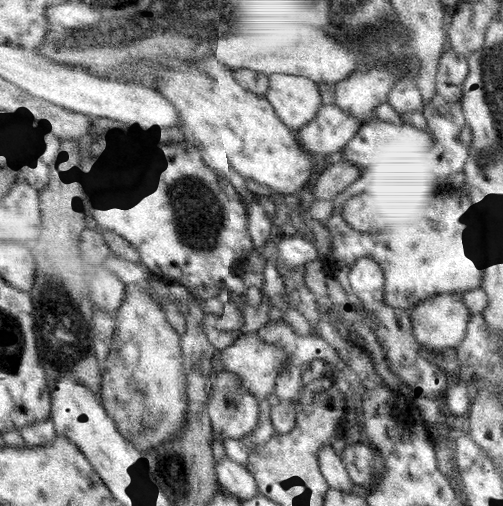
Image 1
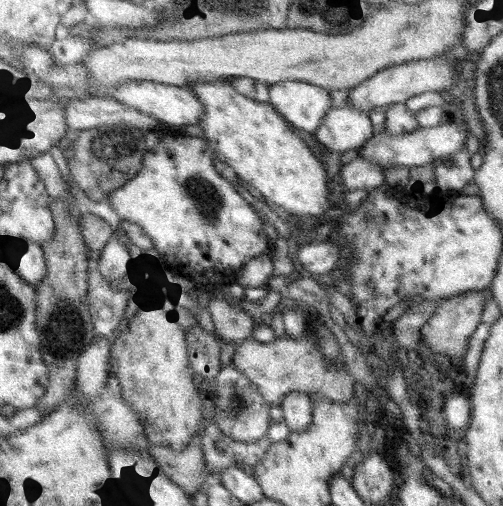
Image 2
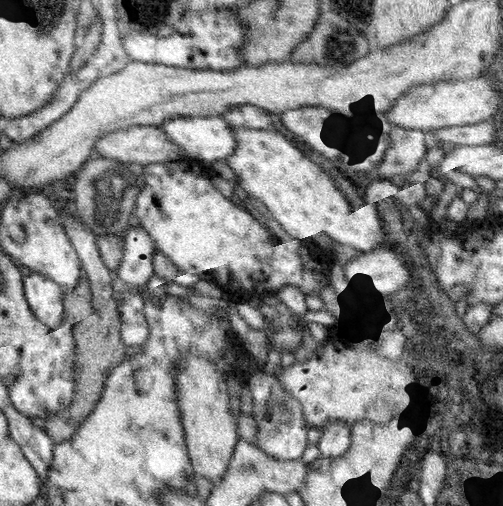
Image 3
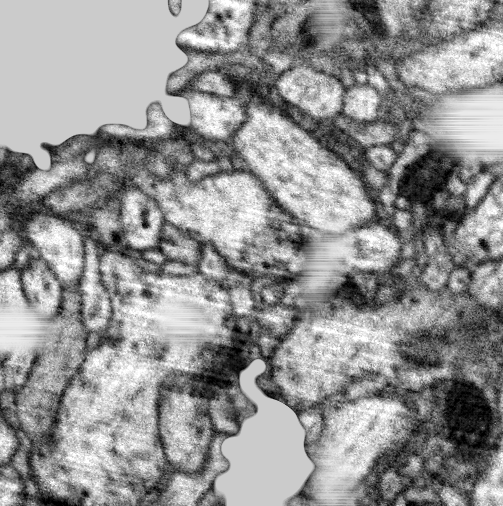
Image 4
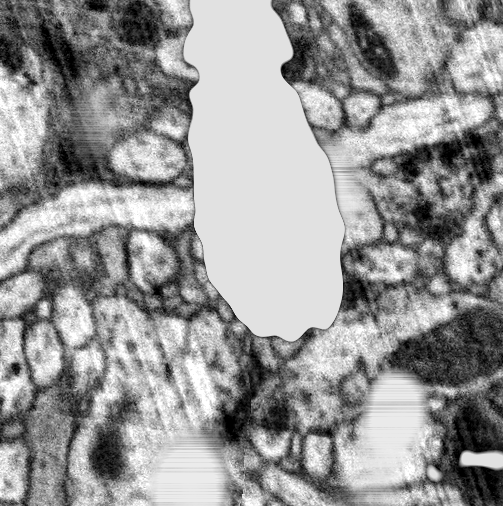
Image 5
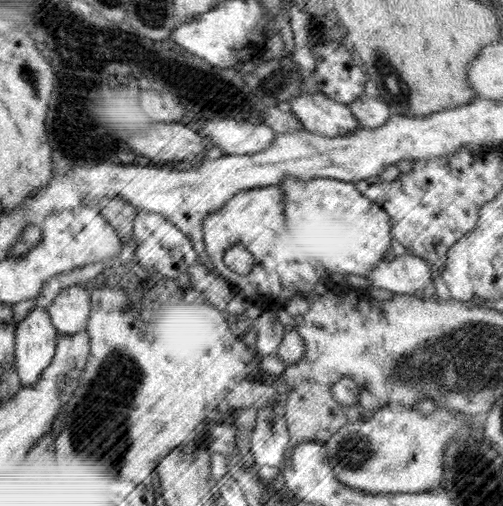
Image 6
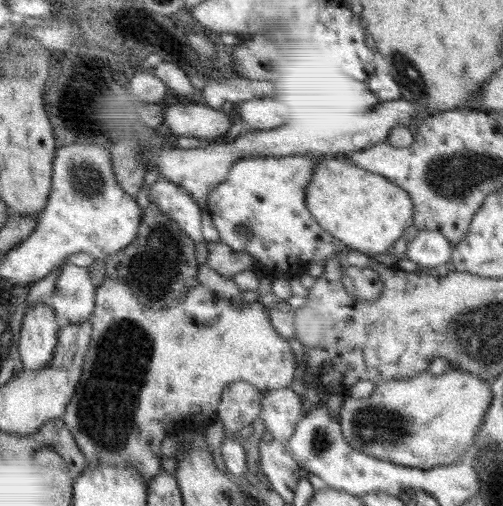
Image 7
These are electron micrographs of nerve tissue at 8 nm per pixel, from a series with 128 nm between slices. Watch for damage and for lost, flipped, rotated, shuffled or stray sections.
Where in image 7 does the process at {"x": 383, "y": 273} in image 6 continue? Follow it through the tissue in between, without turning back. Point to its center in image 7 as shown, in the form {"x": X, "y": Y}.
{"x": 429, "y": 250}

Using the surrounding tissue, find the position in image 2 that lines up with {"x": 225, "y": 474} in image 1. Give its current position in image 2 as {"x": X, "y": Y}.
{"x": 223, "y": 481}

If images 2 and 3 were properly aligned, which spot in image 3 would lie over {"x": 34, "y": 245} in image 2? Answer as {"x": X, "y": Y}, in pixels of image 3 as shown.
{"x": 44, "y": 271}

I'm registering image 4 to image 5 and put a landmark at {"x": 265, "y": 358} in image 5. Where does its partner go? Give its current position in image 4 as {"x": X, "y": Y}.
{"x": 264, "y": 340}

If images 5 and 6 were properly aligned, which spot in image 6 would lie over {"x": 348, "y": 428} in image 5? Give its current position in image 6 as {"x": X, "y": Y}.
{"x": 337, "y": 437}

